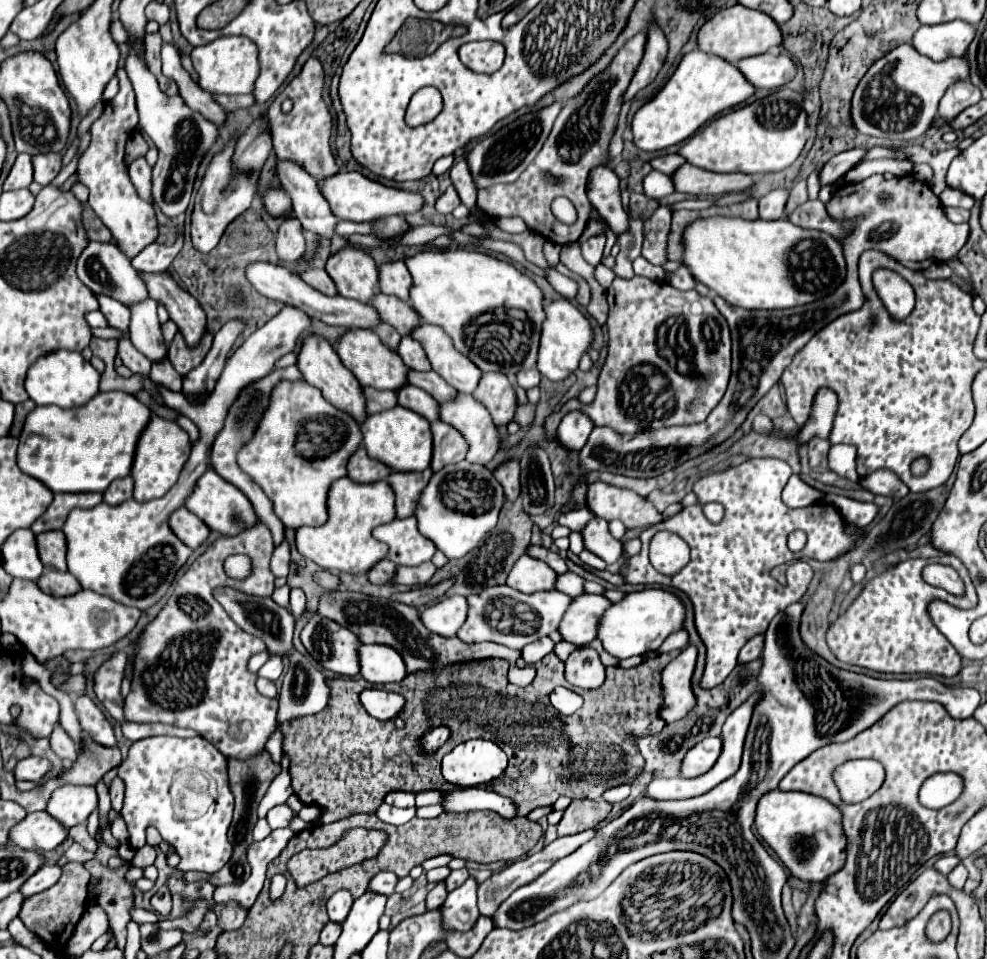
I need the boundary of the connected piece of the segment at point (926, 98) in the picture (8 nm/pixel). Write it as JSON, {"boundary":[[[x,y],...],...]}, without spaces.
{"boundary":[[[899,45],[885,57],[881,57],[859,81],[851,117],[855,127],[873,137],[893,139],[893,141],[913,141],[931,129],[937,117],[937,103],[945,95],[947,87],[955,81],[969,77],[967,57],[949,57],[945,61],[933,61],[921,55],[913,45]]]}

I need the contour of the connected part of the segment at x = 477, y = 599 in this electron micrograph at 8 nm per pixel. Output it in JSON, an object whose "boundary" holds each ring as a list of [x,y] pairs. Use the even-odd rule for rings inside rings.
{"boundary":[[[499,585],[485,589],[483,593],[471,595],[469,599],[469,615],[459,629],[457,637],[465,643],[483,643],[493,641],[501,643],[509,649],[523,649],[525,645],[551,635],[559,629],[559,621],[563,619],[565,611],[571,605],[571,597],[561,591],[539,591],[533,595],[525,595],[521,591],[511,589],[509,585]]]}

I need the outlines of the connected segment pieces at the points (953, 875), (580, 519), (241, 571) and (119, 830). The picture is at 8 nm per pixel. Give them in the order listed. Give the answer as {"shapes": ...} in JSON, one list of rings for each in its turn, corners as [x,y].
{"shapes":[[[[959,863],[959,865],[947,875],[947,879],[951,881],[951,885],[953,885],[955,889],[963,889],[963,885],[965,885],[965,881],[967,881],[967,869],[965,869],[965,865]]],[[[571,511],[571,513],[559,515],[557,523],[559,523],[559,525],[565,525],[565,527],[569,527],[569,529],[581,531],[581,529],[587,525],[587,519],[591,519],[591,517],[593,517],[591,511]]],[[[231,555],[225,559],[225,573],[231,579],[245,579],[247,578],[252,569],[251,560],[246,555]]],[[[117,813],[117,817],[113,819],[113,823],[111,823],[111,833],[113,833],[113,837],[119,841],[119,843],[127,843],[127,827],[125,827],[125,821],[123,821],[123,817],[121,817],[121,813]]]]}

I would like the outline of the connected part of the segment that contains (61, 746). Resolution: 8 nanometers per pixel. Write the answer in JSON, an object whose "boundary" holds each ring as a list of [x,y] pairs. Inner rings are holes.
{"boundary":[[[57,723],[55,725],[55,729],[53,729],[53,733],[49,735],[49,745],[51,745],[51,751],[57,755],[57,757],[61,757],[61,759],[75,759],[75,755],[77,755],[77,749],[75,749],[75,743],[73,743],[73,739],[65,733],[65,729],[61,727],[61,723]]]}

